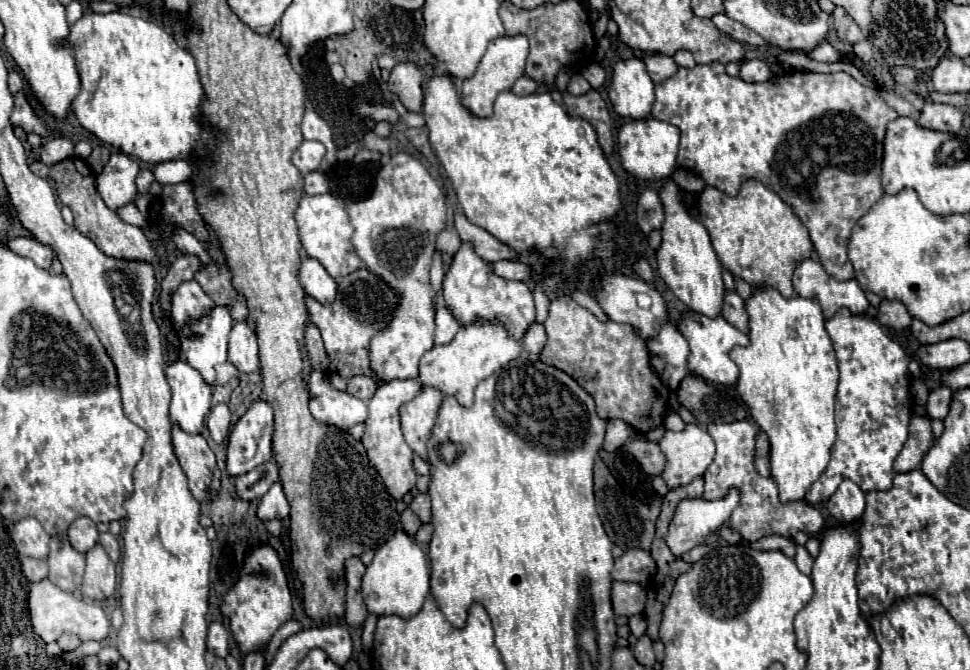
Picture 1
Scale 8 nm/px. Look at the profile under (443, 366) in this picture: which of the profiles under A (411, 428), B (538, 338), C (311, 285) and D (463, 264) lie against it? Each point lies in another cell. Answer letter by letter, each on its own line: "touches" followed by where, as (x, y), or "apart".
A: touches (434, 387)
B: touches (522, 346)
C: apart
D: touches (495, 323)

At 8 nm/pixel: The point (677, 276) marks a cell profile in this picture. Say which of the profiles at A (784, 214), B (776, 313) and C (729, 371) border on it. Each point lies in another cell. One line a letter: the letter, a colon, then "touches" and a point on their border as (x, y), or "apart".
A: touches (710, 241)
B: apart
C: touches (703, 314)

